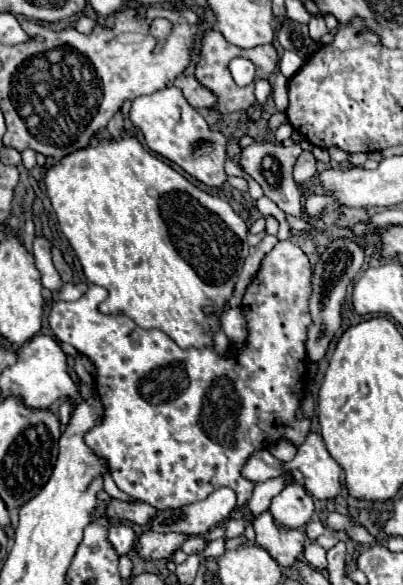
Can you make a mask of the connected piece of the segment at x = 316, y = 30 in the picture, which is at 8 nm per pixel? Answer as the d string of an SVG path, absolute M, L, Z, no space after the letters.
M312 16L308 28L310 28L310 36L312 36L312 40L316 40L316 42L320 42L320 38L322 38L324 34L328 34L328 28L326 28L322 16Z

